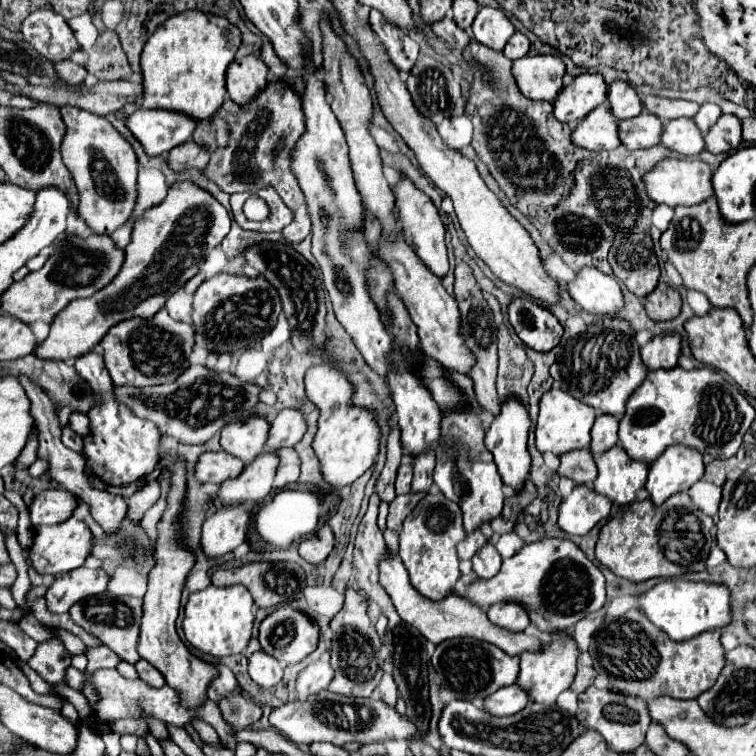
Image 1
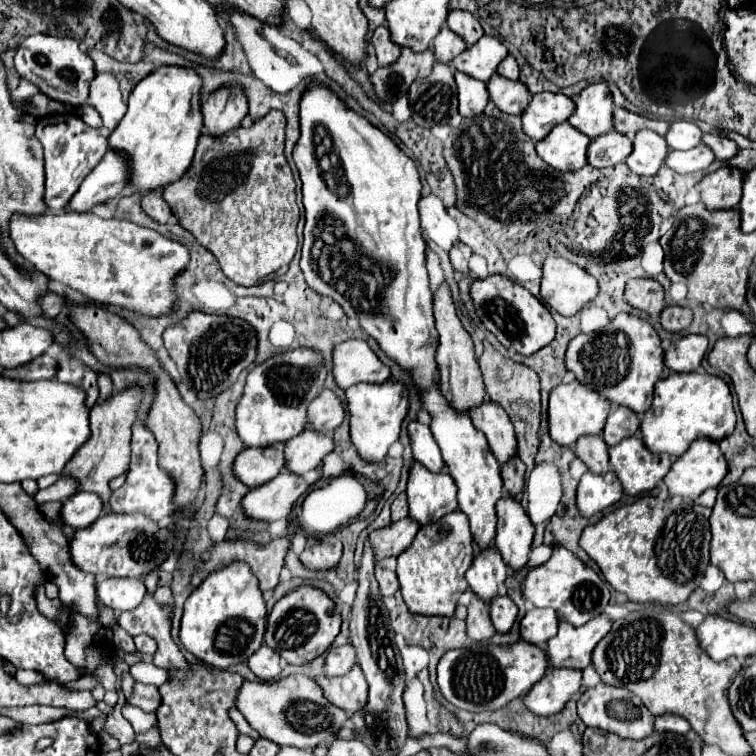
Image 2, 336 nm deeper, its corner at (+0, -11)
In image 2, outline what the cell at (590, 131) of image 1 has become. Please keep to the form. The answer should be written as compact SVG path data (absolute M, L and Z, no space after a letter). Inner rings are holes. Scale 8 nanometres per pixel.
M570 123L556 125L550 135L536 143L538 155L558 171L578 171L588 163L588 135Z

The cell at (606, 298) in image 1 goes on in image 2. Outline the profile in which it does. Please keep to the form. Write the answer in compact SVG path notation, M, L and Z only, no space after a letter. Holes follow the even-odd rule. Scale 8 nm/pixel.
M548 257L542 271L542 301L564 317L576 315L600 291L588 271L562 257Z

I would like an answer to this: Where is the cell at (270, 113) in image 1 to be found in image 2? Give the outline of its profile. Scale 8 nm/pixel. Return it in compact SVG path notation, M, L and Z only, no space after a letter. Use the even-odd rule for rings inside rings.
M272 109L262 119L256 119L252 127L238 127L222 137L204 133L198 139L192 167L176 183L164 187L164 199L180 225L184 225L184 229L188 229L200 241L200 245L214 253L224 275L236 285L250 287L268 277L284 275L298 247L296 225L300 211L296 205L294 177L284 157L284 129L284 113Z

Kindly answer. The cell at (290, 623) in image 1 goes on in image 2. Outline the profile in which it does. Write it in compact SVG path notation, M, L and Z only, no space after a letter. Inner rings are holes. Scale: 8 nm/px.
M298 587L282 597L268 615L268 629L264 641L290 665L306 665L322 655L340 633L340 613L332 599L316 587Z

